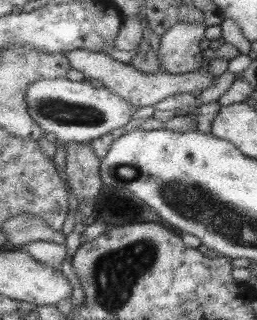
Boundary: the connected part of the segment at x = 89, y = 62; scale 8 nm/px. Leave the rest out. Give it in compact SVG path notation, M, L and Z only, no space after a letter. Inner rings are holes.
M75 49L62 52L63 56L68 60L69 66L76 71L80 71L83 77L98 79L102 82L102 87L110 93L115 93L117 97L129 103L130 106L138 109L144 106L153 106L154 103L170 97L170 95L178 95L178 93L192 93L197 89L206 89L216 81L217 76L210 71L202 68L194 71L173 74L170 72L154 72L142 73L135 70L129 63L125 64L114 60L109 53L91 52L83 49Z

